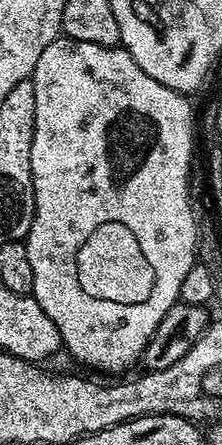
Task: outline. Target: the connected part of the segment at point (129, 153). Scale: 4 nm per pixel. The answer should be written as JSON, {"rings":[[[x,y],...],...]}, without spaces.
{"rings":[[[64,35],[57,38],[51,43],[51,47],[47,47],[47,51],[43,51],[43,55],[39,55],[39,63],[35,63],[35,71],[31,78],[35,87],[35,135],[31,143],[31,171],[33,172],[33,201],[35,203],[35,211],[33,212],[33,222],[31,223],[31,231],[25,241],[27,247],[27,255],[31,255],[31,271],[35,271],[35,283],[31,296],[39,303],[39,307],[43,307],[43,311],[47,311],[47,315],[55,323],[55,327],[61,336],[62,346],[77,361],[82,361],[85,365],[90,365],[93,369],[102,369],[105,373],[121,373],[128,365],[138,364],[139,358],[144,354],[147,343],[153,338],[153,333],[159,327],[159,323],[163,319],[163,315],[170,309],[172,305],[176,305],[183,287],[183,279],[187,276],[187,271],[191,271],[191,267],[198,260],[197,257],[197,217],[193,214],[193,209],[189,206],[189,164],[193,161],[193,109],[189,106],[190,98],[183,93],[176,93],[171,87],[167,87],[163,83],[159,83],[155,79],[151,79],[151,75],[147,75],[147,71],[143,71],[139,67],[139,63],[135,63],[135,59],[123,47],[114,47],[111,45],[100,45],[99,43],[83,43],[82,41],[73,41],[70,37]]]}

